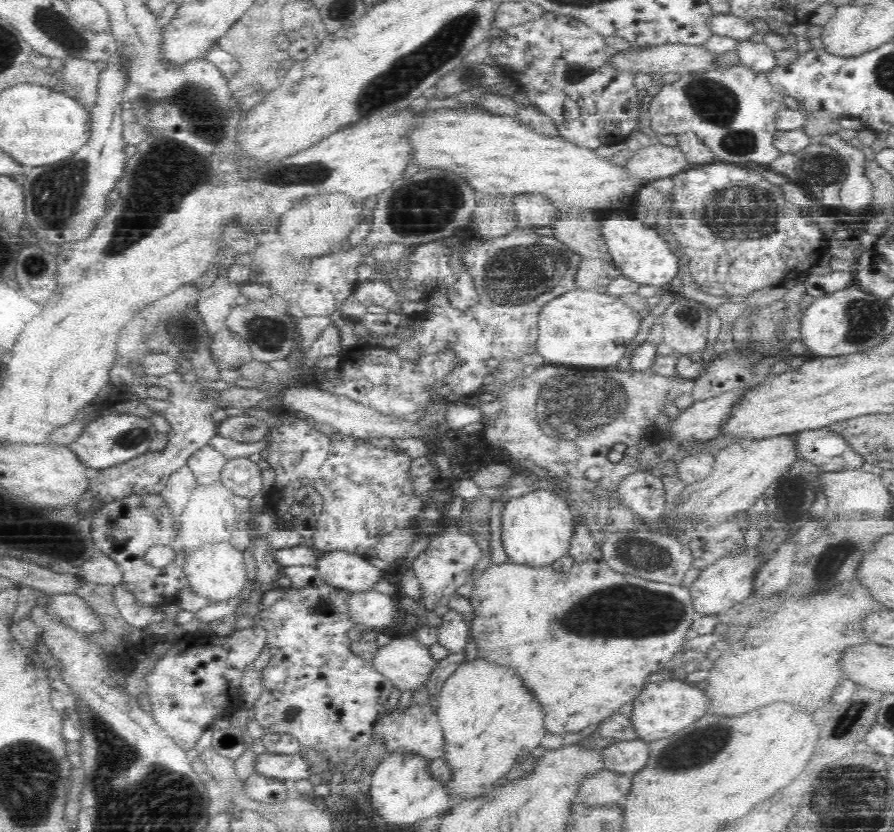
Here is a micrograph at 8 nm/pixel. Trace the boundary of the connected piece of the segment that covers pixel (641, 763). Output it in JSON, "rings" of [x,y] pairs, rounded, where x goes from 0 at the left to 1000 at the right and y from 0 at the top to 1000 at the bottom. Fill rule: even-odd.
{"rings":[[[716,888],[676,893],[678,925],[700,930],[716,928],[727,915],[727,898]]]}

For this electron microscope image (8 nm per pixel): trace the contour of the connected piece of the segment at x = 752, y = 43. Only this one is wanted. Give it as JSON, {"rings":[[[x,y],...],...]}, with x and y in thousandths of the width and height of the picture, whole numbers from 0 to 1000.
{"rings":[[[850,44],[824,48],[820,67],[824,75],[839,83],[857,88],[867,77],[866,61]]]}

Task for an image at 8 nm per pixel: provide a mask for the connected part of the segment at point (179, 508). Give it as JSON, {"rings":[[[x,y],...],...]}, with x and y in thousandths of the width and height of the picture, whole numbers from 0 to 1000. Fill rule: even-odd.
{"rings":[[[208,559],[194,567],[186,584],[180,589],[185,603],[188,603],[190,612],[195,614],[197,625],[199,620],[205,619],[206,608],[208,608],[217,585],[221,585],[220,577],[213,561]]]}

